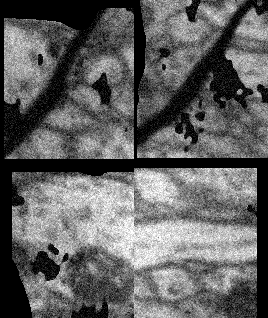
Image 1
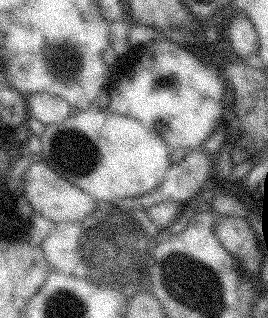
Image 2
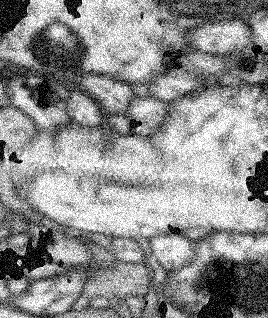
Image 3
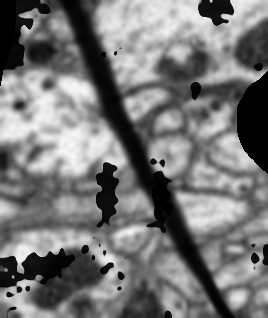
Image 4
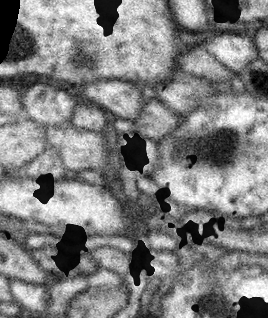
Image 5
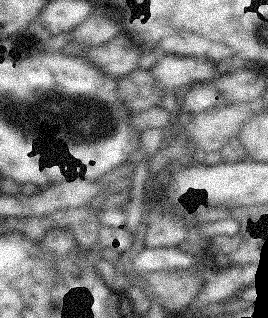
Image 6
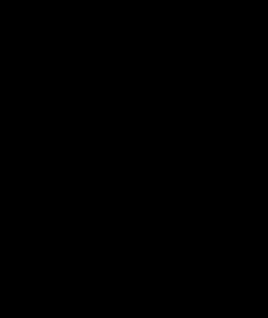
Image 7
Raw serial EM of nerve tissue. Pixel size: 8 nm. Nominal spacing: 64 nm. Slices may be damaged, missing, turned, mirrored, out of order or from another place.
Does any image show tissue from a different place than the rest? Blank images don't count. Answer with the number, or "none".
2

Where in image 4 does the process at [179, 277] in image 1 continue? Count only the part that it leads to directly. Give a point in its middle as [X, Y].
[129, 239]

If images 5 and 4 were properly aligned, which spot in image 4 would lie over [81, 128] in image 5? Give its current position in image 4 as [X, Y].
[182, 132]

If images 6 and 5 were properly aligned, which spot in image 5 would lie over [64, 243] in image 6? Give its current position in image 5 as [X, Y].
[203, 275]

